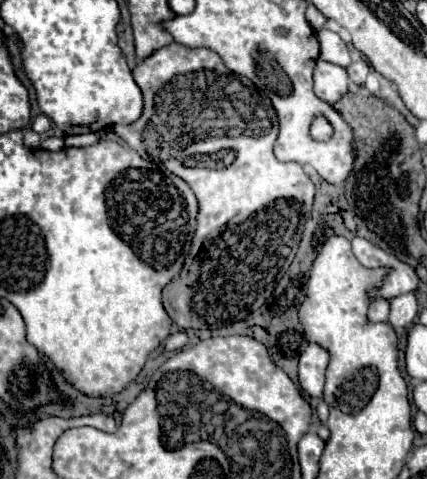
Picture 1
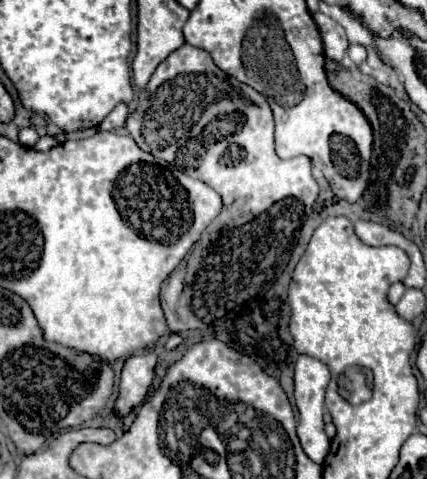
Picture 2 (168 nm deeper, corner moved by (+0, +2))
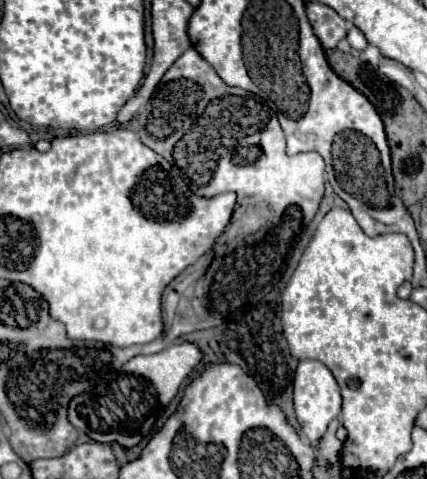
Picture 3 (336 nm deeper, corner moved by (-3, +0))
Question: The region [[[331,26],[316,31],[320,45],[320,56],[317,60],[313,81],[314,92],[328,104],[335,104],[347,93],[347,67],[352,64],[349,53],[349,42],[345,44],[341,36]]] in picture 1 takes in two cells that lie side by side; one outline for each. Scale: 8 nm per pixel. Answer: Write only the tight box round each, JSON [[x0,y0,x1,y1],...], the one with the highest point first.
[[316,26,352,69],[313,59,350,104]]

